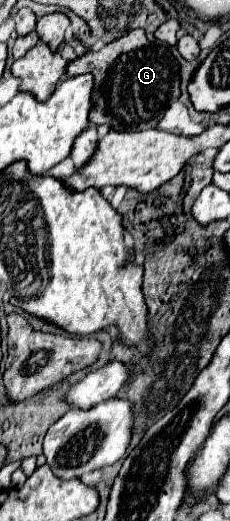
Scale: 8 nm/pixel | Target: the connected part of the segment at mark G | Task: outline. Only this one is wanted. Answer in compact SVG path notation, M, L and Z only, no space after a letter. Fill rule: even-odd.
M130 30L124 36L120 36L118 40L106 44L102 50L98 52L86 52L84 56L76 58L74 62L68 64L66 74L68 76L78 76L84 72L92 72L96 78L96 88L94 88L94 102L98 102L98 106L94 108L94 114L90 114L90 122L92 124L108 124L112 130L146 130L146 128L154 128L160 118L162 112L180 98L180 64L178 60L172 56L170 48L166 44L152 44L146 38L144 30Z

